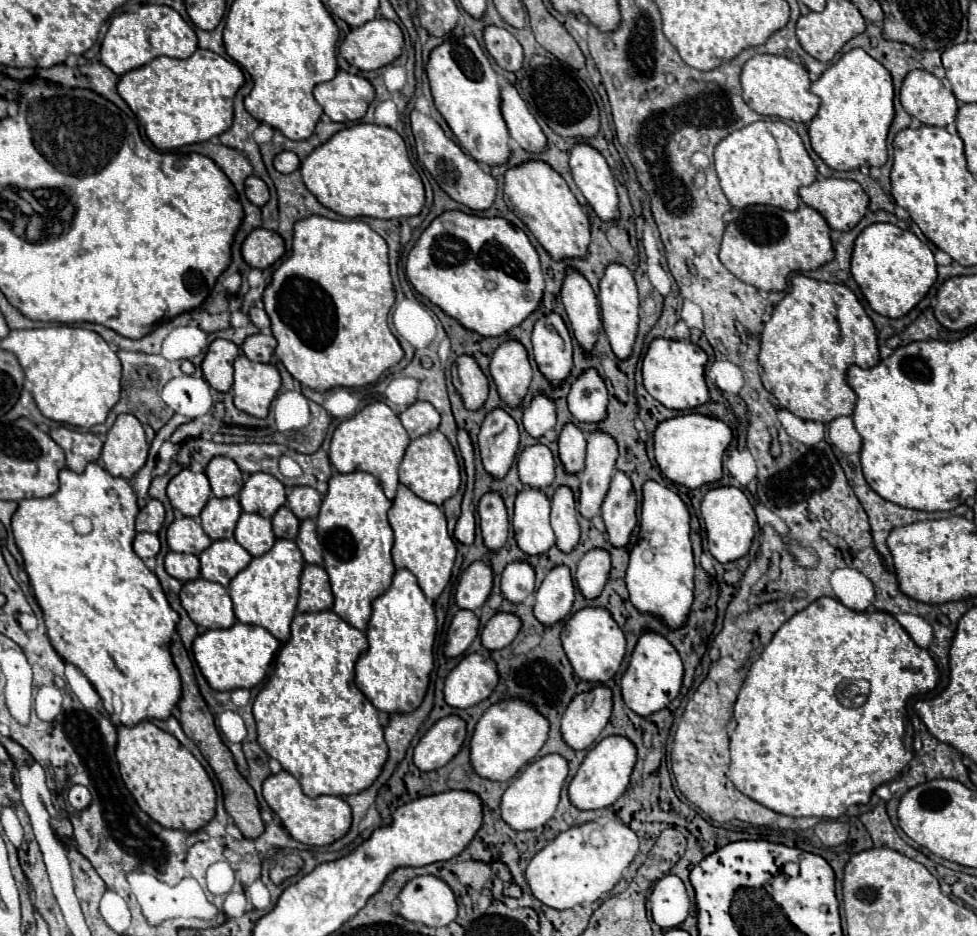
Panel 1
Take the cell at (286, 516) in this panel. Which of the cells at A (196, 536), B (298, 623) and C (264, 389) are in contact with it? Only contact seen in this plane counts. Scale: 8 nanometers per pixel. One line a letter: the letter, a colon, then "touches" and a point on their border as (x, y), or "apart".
A: apart
B: apart
C: apart

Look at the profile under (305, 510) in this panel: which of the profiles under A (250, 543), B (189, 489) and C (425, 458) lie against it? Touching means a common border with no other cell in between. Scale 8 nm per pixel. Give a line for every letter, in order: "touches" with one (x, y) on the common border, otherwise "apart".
A: apart
B: apart
C: apart

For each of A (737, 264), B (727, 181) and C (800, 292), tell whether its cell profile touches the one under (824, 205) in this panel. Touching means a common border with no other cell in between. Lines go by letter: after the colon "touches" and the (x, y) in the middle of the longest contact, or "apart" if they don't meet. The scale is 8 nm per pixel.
A: touches (818, 212)
B: touches (805, 186)
C: apart

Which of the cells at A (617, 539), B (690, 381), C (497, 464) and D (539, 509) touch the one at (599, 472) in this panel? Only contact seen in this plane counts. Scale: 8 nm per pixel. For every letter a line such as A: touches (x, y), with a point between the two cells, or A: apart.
A: touches (606, 493)
B: apart
C: apart
D: apart

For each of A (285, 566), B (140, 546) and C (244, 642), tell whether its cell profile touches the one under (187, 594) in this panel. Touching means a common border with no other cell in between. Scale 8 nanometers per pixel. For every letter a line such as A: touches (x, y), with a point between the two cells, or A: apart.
A: touches (232, 604)
B: apart
C: touches (221, 628)

